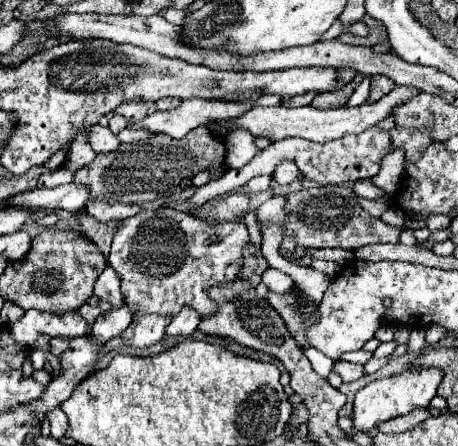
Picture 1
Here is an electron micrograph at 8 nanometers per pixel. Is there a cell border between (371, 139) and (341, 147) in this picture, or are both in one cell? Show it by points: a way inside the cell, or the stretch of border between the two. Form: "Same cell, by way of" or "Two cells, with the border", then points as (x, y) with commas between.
Same cell, by way of (363, 144)

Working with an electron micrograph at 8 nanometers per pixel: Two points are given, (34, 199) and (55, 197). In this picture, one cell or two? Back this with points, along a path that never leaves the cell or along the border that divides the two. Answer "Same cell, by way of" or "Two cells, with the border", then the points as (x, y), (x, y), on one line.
Same cell, by way of (44, 199)

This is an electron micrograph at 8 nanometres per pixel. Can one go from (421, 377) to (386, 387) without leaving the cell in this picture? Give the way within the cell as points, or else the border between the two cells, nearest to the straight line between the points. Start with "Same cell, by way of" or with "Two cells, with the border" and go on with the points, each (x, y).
Same cell, by way of (403, 389)

